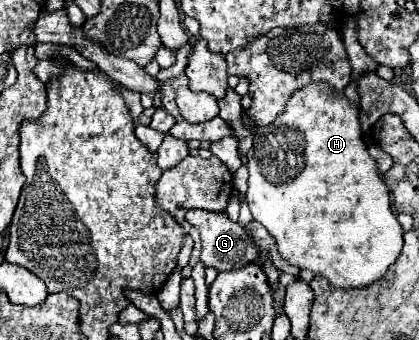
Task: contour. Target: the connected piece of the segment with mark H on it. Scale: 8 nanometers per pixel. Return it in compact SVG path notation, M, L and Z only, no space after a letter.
M310 84L302 90L296 90L292 94L292 98L286 104L284 114L272 124L272 126L262 126L256 128L254 132L254 146L250 148L250 152L246 154L246 162L248 162L248 192L246 192L246 200L250 206L250 212L254 216L254 220L258 220L274 238L276 238L276 246L280 256L290 262L292 266L298 266L300 270L310 270L316 276L322 276L330 282L330 286L334 288L344 288L344 290L352 290L352 288L366 288L374 282L384 280L388 268L396 262L396 258L402 252L402 226L396 218L396 214L392 212L390 206L390 192L376 168L376 162L370 158L370 154L366 152L366 146L362 142L362 130L360 130L360 120L358 120L358 108L352 106L344 94L330 90L330 86L326 84Z

